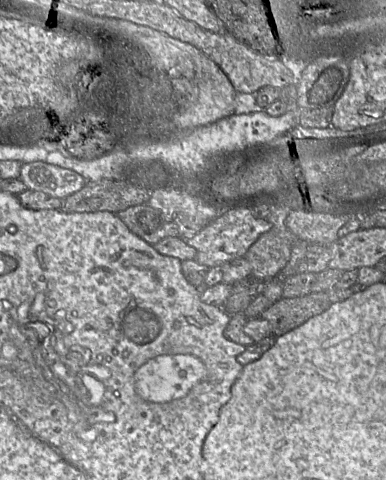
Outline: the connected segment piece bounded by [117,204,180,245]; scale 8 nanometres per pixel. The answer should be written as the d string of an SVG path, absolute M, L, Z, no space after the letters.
M148 204L128 207L118 212L117 215L132 233L151 245L156 244L166 237L180 237L177 225L171 221L167 221L158 210L152 208Z

